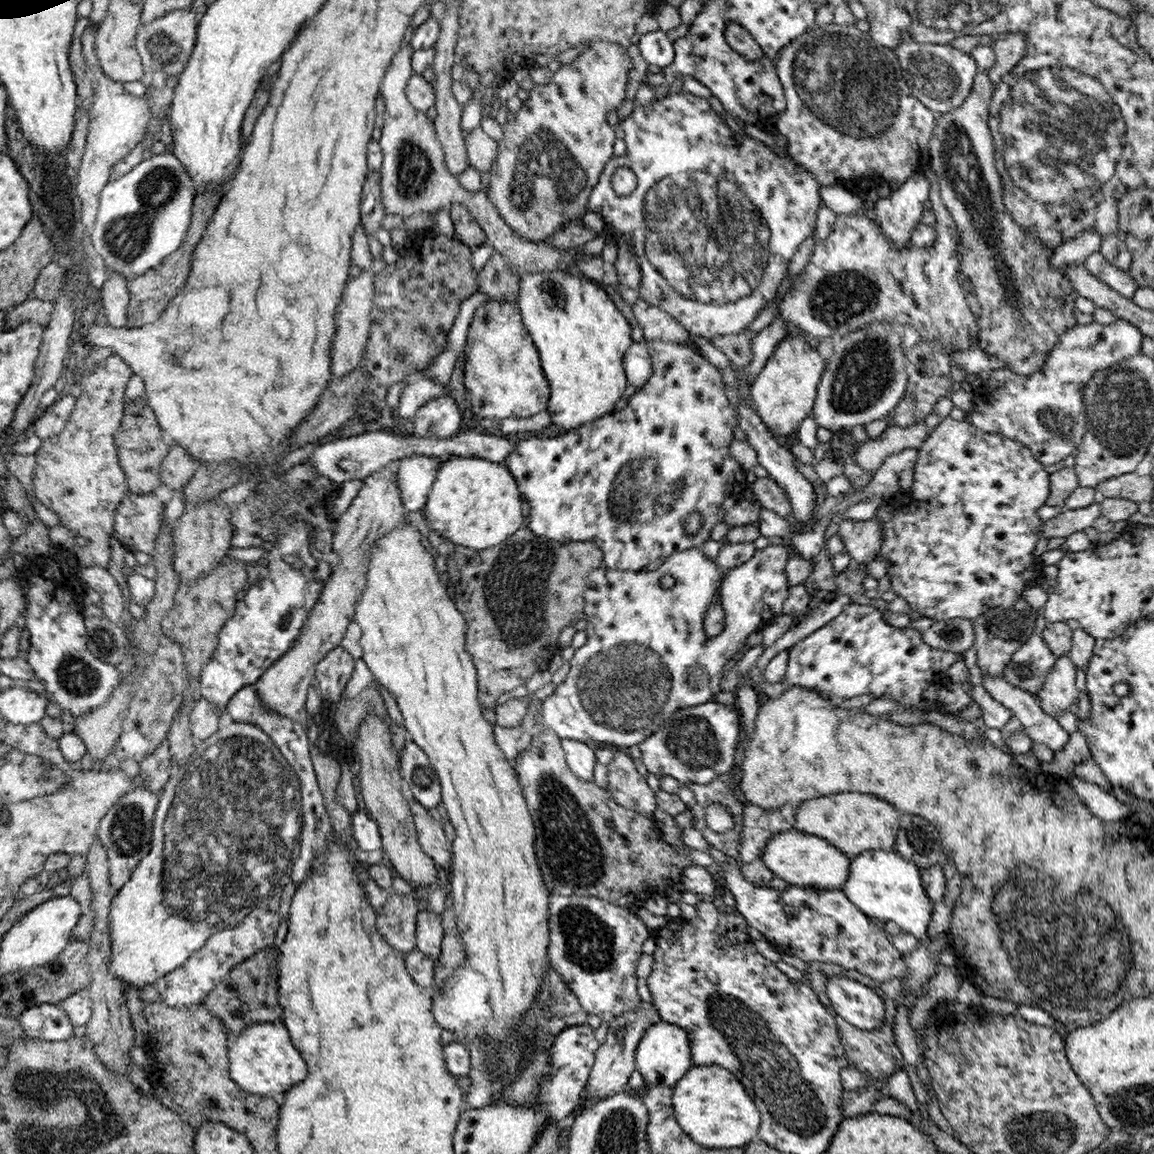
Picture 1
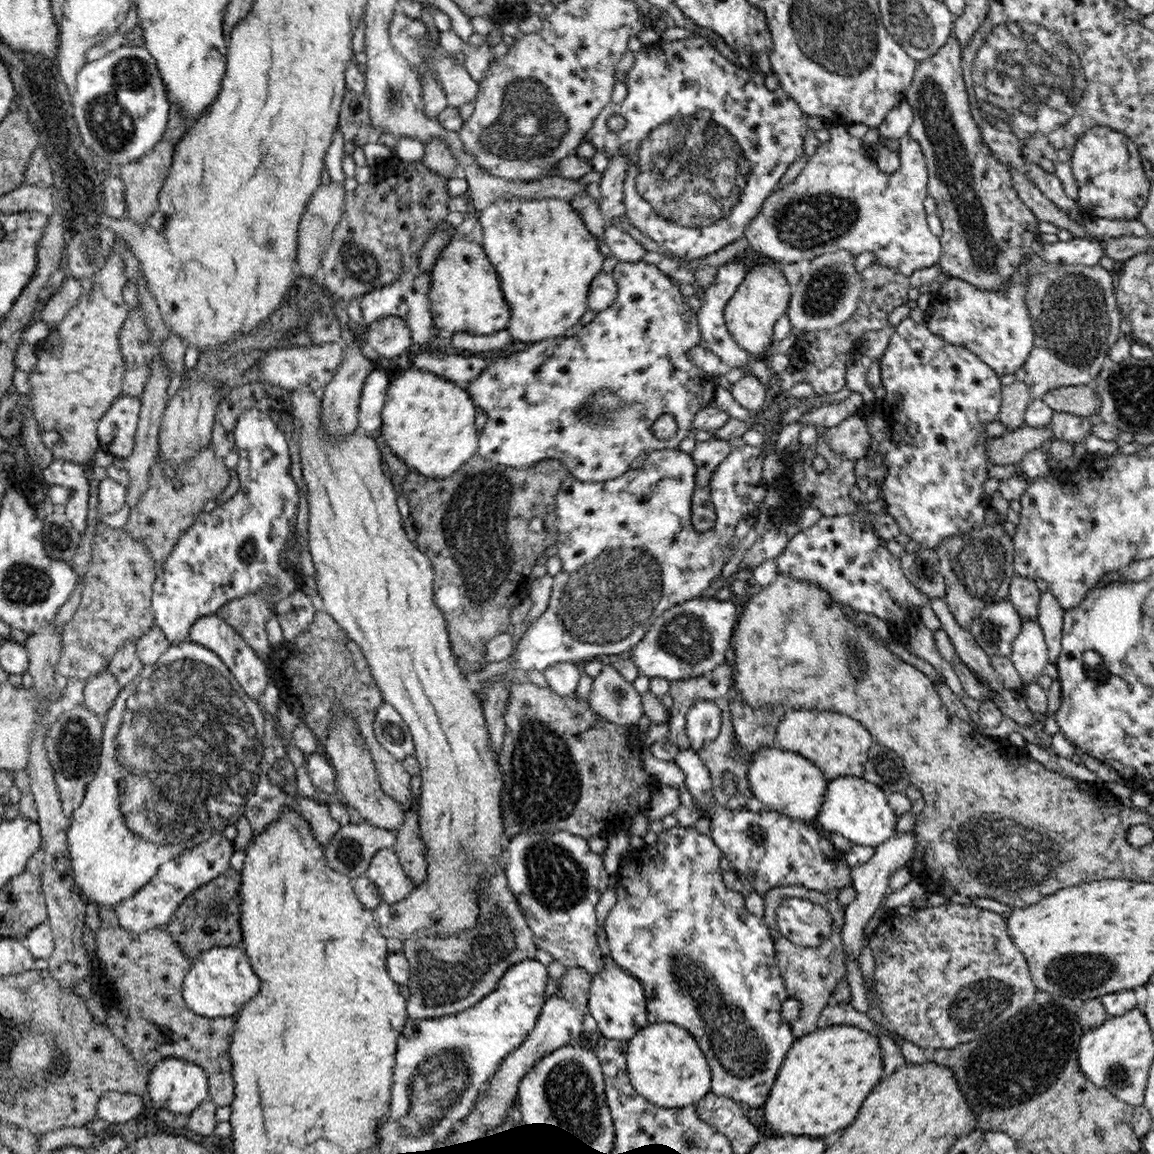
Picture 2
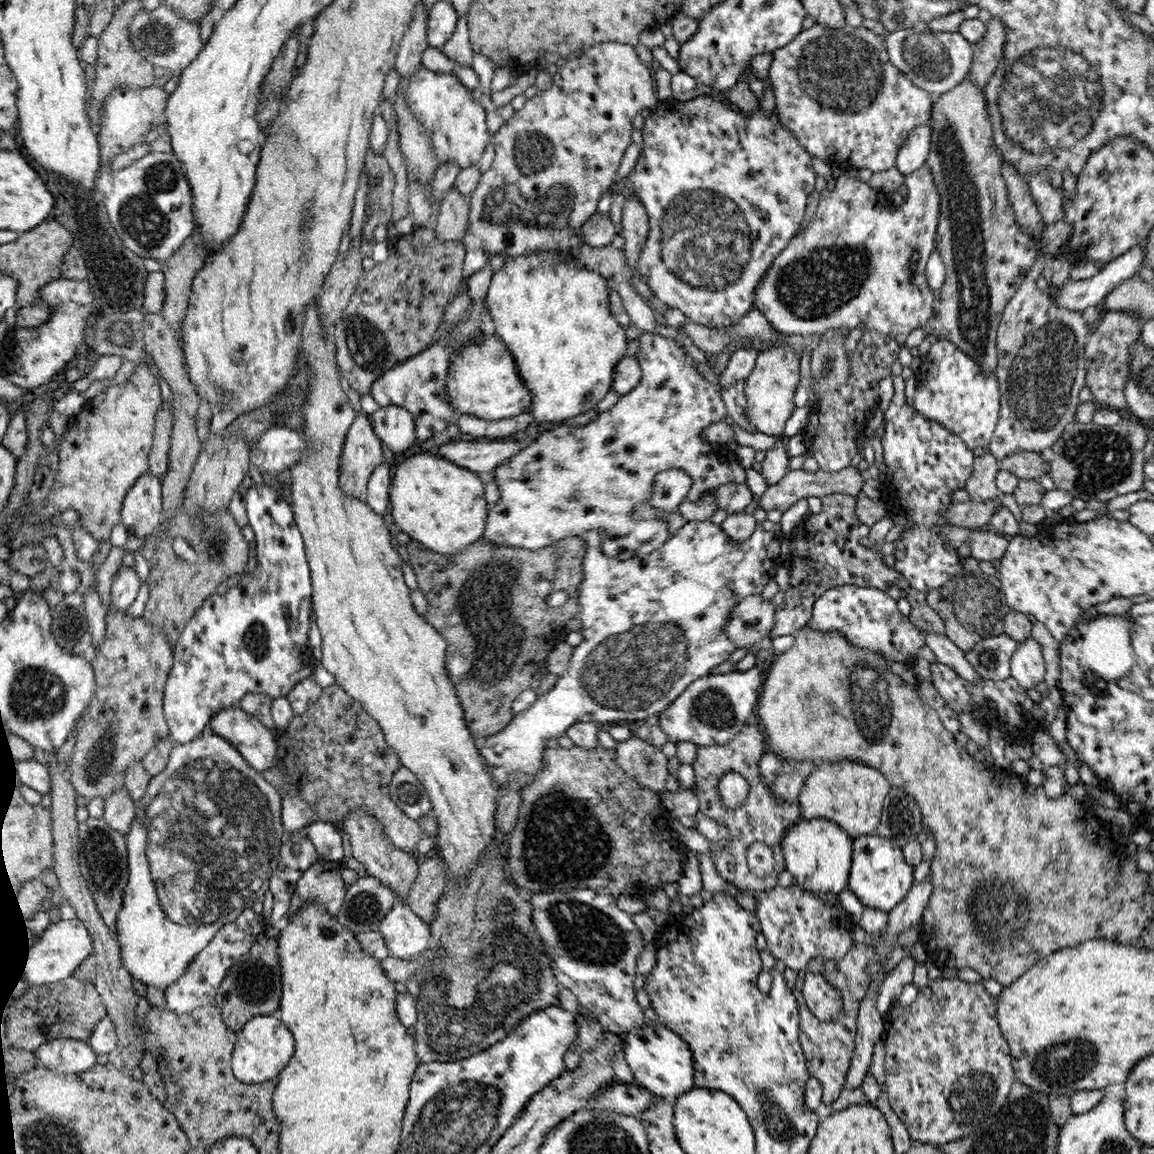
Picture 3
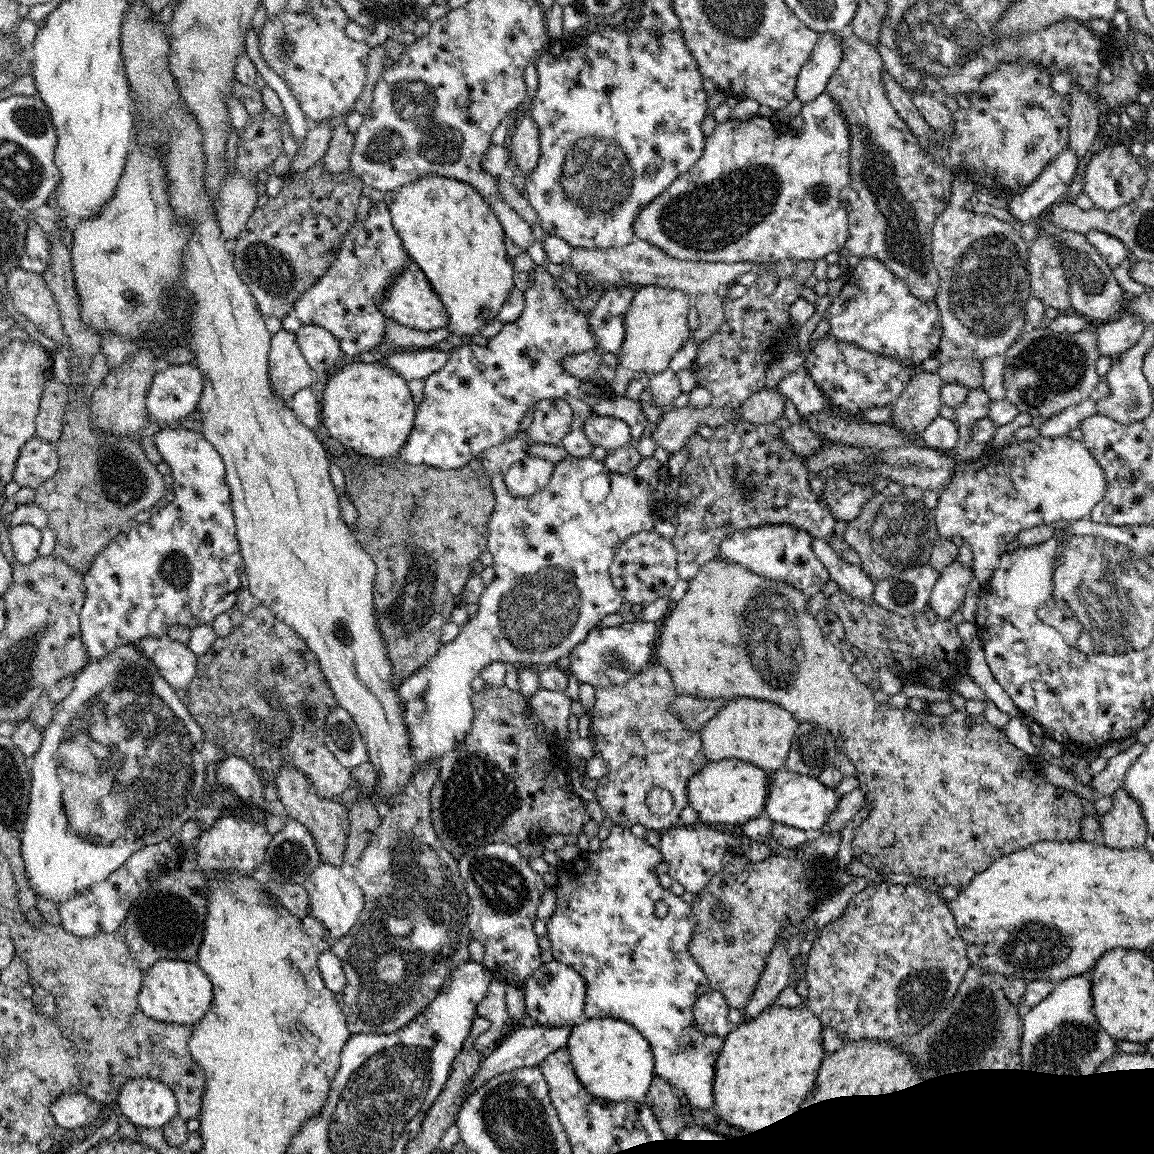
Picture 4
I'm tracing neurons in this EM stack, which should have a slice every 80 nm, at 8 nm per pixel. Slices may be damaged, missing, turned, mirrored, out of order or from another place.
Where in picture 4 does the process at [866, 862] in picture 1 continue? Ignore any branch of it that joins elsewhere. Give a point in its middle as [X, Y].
[803, 802]

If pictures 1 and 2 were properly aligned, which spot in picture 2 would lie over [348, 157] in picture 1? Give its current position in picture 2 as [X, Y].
[329, 83]

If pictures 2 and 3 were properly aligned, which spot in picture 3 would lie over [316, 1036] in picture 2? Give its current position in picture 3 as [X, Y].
[342, 1092]

